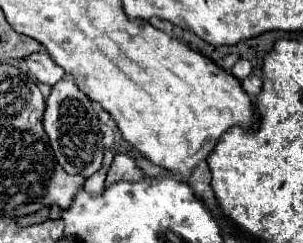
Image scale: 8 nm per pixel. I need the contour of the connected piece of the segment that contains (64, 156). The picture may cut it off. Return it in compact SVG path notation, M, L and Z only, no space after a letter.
M64 77L60 83L52 87L50 97L46 99L46 111L44 111L44 131L48 133L52 151L56 153L58 163L70 173L70 175L84 175L90 177L96 173L102 165L102 133L100 133L100 121L96 111L92 109L92 101L76 87L74 79Z

